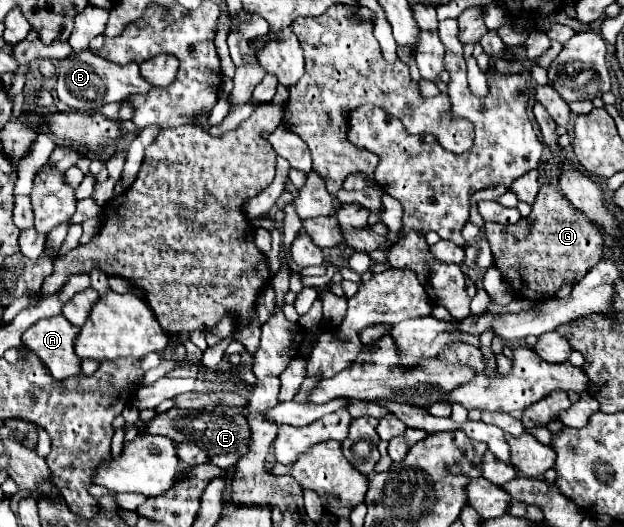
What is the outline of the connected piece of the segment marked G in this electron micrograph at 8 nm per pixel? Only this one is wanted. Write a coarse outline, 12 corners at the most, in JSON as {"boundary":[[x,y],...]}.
{"boundary":[[549,185],[485,223],[517,297],[549,299],[601,261],[599,229]]}

